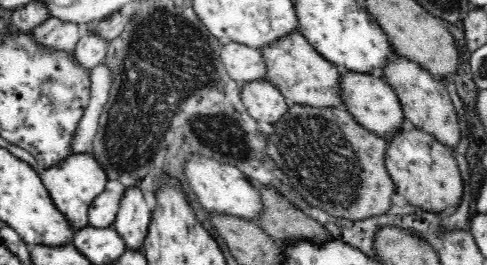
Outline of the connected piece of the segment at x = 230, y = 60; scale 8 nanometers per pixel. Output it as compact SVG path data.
M224 40L220 58L228 75L239 84L267 77L266 64L259 49L252 49L243 43Z

